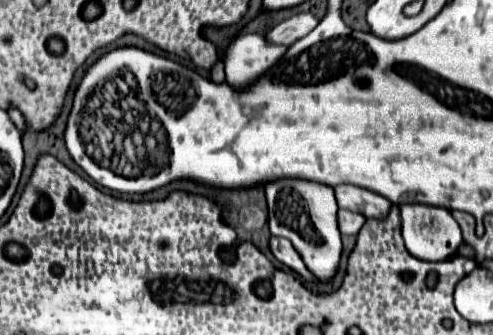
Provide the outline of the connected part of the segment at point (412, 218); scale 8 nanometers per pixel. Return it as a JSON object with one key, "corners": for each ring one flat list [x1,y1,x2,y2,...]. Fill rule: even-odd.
{"corners":[[400,205,402,237,410,255,422,261,444,261,462,245,462,231,448,209,432,205]]}

